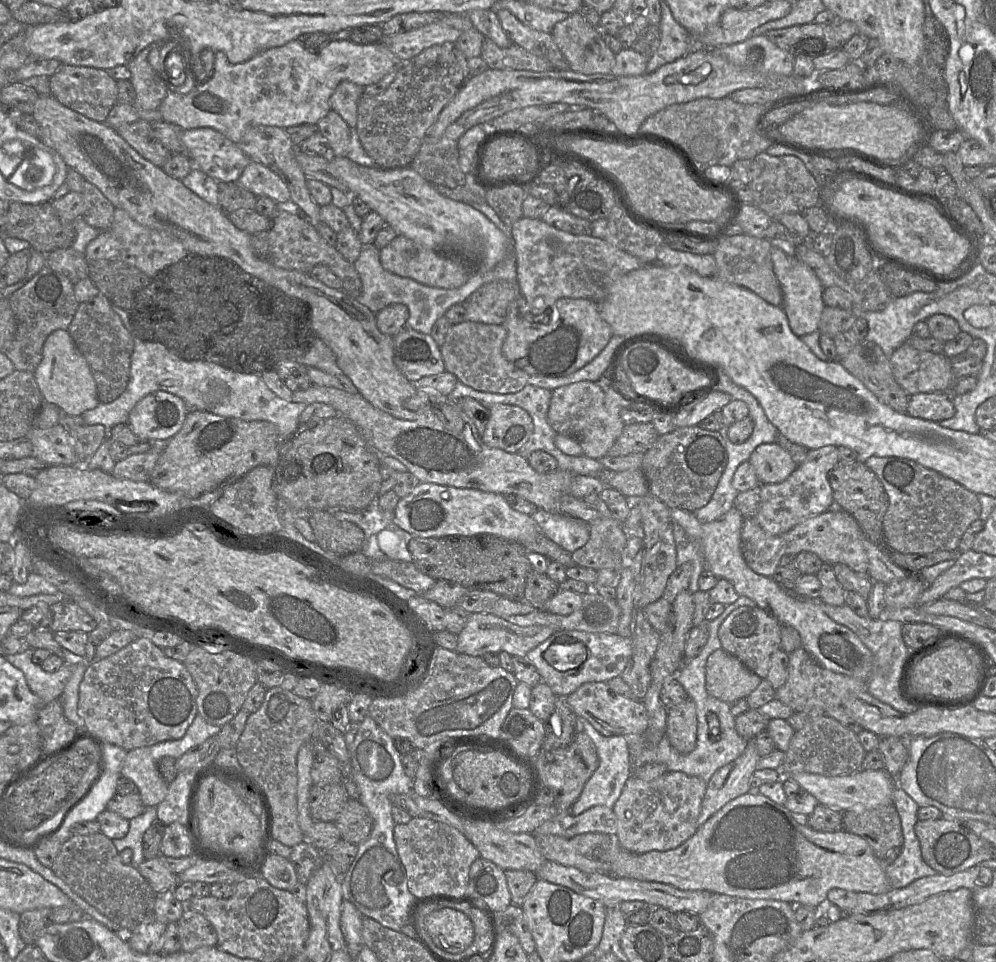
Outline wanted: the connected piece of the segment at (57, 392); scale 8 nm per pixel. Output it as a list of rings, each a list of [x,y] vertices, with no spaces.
[[[56,330],[48,336],[34,377],[44,402],[56,405],[65,415],[80,416],[99,403],[90,367],[67,330]]]

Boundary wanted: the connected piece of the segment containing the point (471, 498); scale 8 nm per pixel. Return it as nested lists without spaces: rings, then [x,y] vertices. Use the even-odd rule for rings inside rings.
[[[421,482],[409,495],[400,498],[394,509],[394,522],[413,536],[423,538],[491,534],[524,542],[541,534],[533,517],[514,510],[501,494],[435,483]]]

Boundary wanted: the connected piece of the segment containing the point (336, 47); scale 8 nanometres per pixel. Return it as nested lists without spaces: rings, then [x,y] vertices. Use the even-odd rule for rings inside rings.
[[[296,39],[281,47],[264,50],[239,64],[231,64],[226,54],[218,51],[215,52],[212,77],[186,95],[167,88],[159,111],[163,122],[173,124],[181,130],[211,128],[237,144],[249,126],[276,126],[286,129],[302,124],[317,124],[331,110],[329,99],[342,81],[366,87],[379,82],[395,68],[399,69],[399,63],[395,55],[382,43],[359,45],[350,40],[330,41],[320,51],[308,51]]]

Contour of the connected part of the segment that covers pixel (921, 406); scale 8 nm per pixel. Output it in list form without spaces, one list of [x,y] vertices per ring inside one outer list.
[[[943,392],[918,393],[909,397],[907,414],[937,423],[952,418],[955,407]]]

